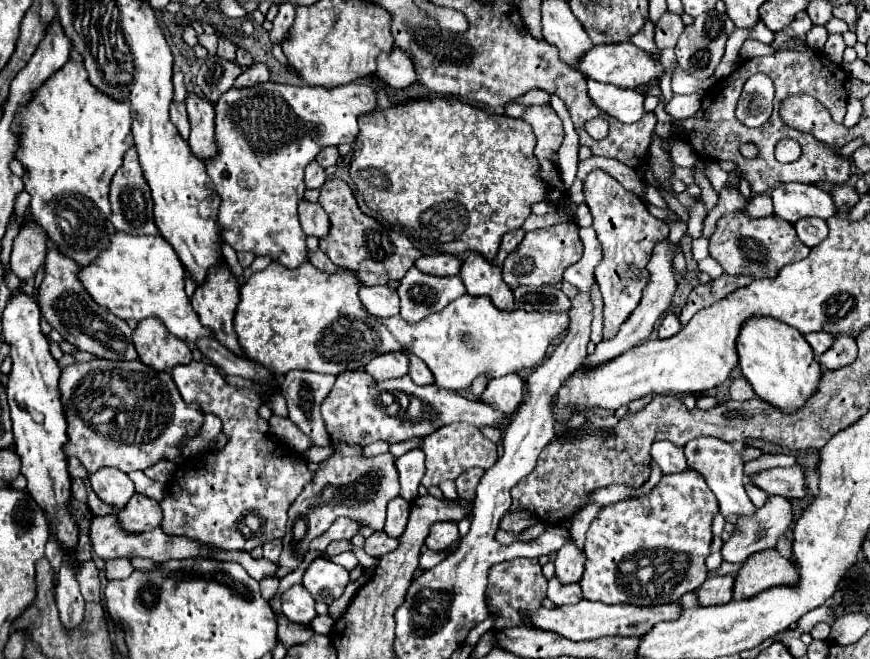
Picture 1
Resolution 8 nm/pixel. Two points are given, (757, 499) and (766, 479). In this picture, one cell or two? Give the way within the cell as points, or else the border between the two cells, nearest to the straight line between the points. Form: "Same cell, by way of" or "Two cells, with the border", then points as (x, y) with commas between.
Two cells, with the border (749, 481), (750, 483), (753, 483), (755, 486), (761, 488), (761, 490), (768, 492), (770, 495)

